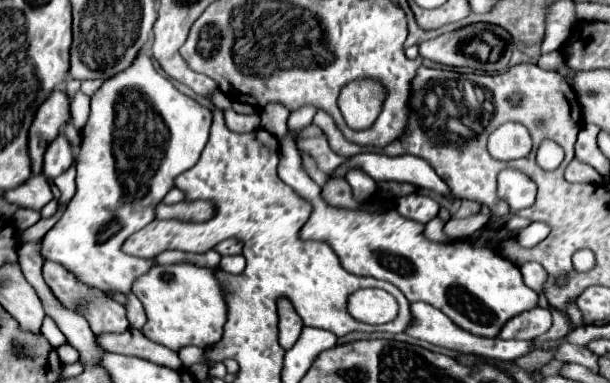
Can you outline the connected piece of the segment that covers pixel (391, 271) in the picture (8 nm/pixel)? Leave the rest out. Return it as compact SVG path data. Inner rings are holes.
M290 134L280 140L278 176L301 198L311 202L313 212L301 228L303 240L329 242L345 270L357 276L373 276L395 284L409 302L429 302L447 314L463 330L497 338L501 328L513 316L537 306L539 294L525 286L521 270L501 254L497 246L472 245L465 241L431 242L425 238L425 226L401 218L389 202L389 214L365 214L365 210L329 210L321 202L319 186L305 174L301 154Z

